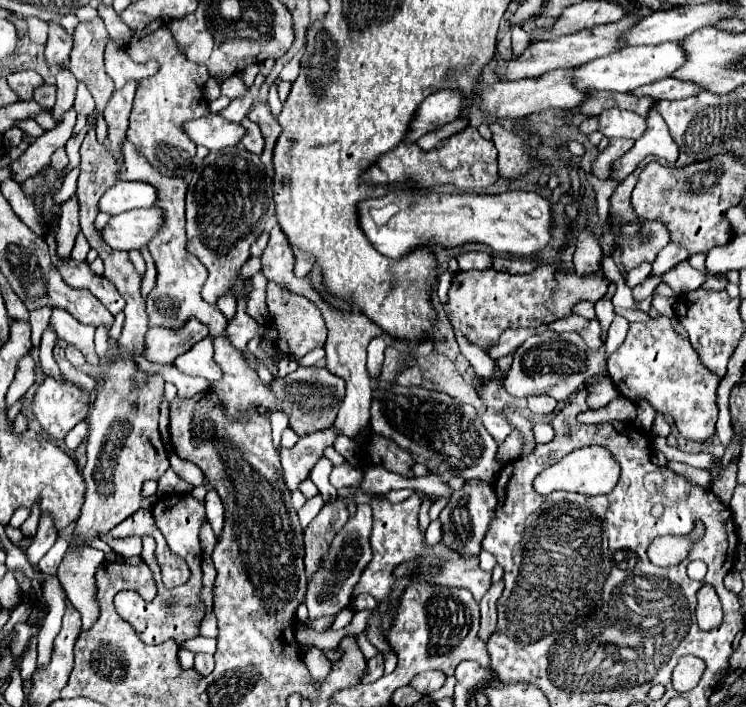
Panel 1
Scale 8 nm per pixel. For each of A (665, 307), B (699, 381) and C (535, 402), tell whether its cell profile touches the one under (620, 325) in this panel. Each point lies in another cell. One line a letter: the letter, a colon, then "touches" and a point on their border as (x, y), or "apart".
A: apart
B: touches (621, 343)
C: apart

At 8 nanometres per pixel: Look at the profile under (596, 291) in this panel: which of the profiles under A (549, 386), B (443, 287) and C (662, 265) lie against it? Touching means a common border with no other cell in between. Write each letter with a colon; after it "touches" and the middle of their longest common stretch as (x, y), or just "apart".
A: touches (471, 343)
B: touches (448, 290)
C: apart

